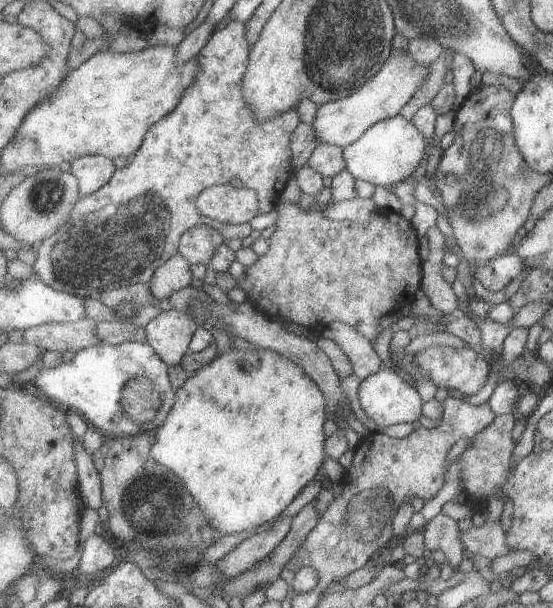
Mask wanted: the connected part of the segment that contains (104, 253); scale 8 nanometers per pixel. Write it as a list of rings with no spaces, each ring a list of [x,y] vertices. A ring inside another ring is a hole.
[[[229,19],[227,27],[217,29],[196,57],[200,67],[196,83],[184,93],[184,99],[177,108],[152,125],[131,165],[118,169],[95,193],[81,195],[68,223],[53,237],[41,243],[39,259],[33,267],[36,278],[57,291],[98,300],[101,299],[101,293],[107,290],[151,282],[157,269],[173,255],[177,255],[180,239],[191,228],[206,225],[220,231],[227,240],[236,237],[244,240],[253,233],[250,223],[223,225],[220,221],[201,215],[197,207],[197,197],[207,187],[231,183],[233,178],[237,178],[245,187],[257,190],[261,203],[260,213],[268,214],[277,207],[288,181],[295,173],[291,165],[291,133],[301,123],[301,116],[293,109],[265,121],[254,114],[244,94],[244,77],[248,72],[249,60],[246,23]]]

